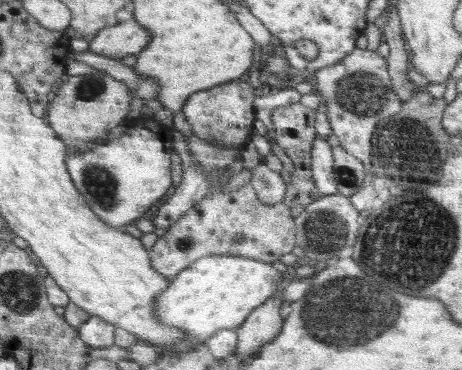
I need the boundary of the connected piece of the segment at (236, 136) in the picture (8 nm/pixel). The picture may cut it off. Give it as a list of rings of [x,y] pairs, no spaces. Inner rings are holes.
[[[226,82],[211,89],[192,94],[182,106],[183,114],[191,125],[192,136],[204,138],[215,148],[241,148],[253,130],[253,100],[255,90],[245,82]]]

